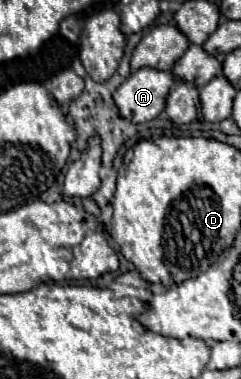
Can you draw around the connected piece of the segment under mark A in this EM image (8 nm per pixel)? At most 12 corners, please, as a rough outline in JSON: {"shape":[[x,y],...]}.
{"shape":[[140,68],[112,98],[124,118],[148,122],[166,108],[170,70]]}

